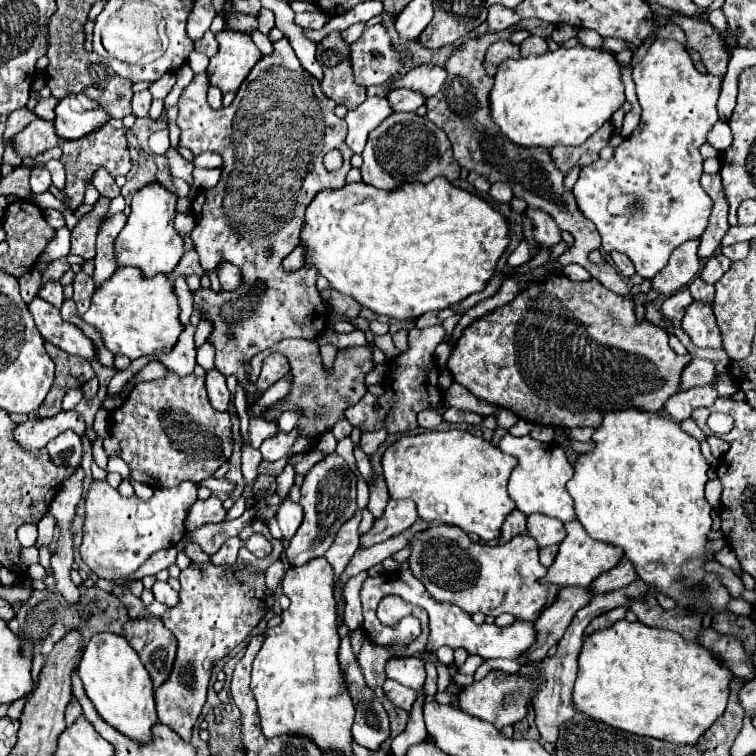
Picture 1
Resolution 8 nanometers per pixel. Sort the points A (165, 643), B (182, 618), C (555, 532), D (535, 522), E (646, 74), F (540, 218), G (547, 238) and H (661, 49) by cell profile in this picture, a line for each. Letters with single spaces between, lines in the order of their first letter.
A
B
C D
E H
F G

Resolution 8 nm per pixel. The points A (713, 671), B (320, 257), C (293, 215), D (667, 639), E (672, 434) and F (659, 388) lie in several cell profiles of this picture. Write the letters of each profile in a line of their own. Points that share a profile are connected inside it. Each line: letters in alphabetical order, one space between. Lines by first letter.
A D
B
C
E
F

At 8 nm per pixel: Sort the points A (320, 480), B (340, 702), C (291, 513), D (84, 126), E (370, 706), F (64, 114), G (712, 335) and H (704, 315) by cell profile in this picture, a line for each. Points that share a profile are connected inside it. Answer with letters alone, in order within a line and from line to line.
A
B
C
D F
E
G H

